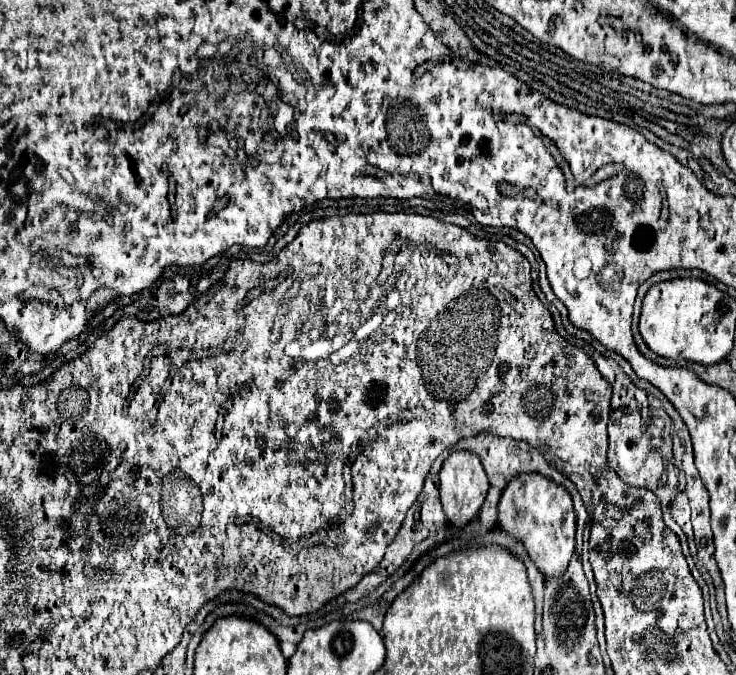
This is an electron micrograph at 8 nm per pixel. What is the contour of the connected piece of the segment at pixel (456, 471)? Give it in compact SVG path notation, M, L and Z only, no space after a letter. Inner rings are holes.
M451 452L449 458L443 462L439 476L441 476L441 486L439 486L441 504L443 504L443 510L447 514L449 524L453 524L457 528L467 526L479 514L479 510L485 502L487 490L489 490L487 474L483 470L481 460L471 452Z

